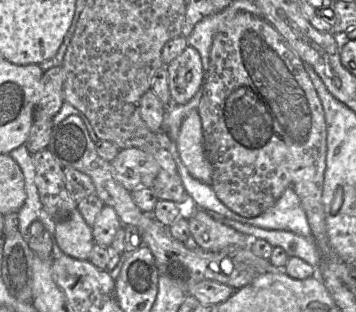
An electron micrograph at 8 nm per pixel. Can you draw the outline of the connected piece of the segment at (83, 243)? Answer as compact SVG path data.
M77 209L66 218L56 220L55 240L64 254L78 260L89 260L95 244L91 227Z

